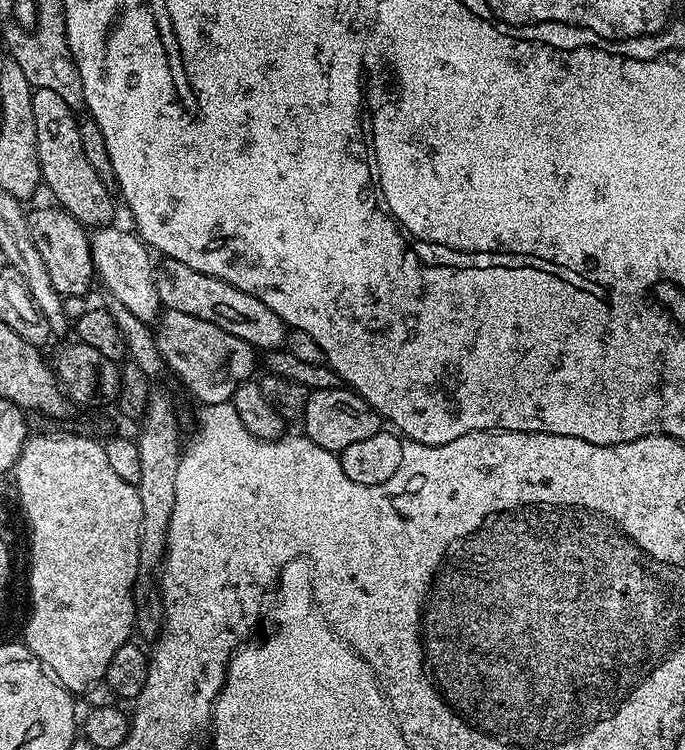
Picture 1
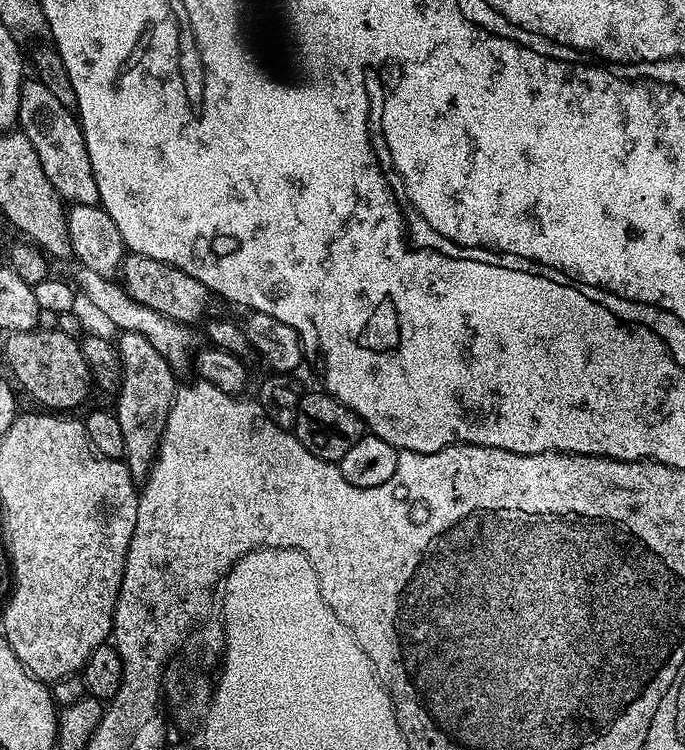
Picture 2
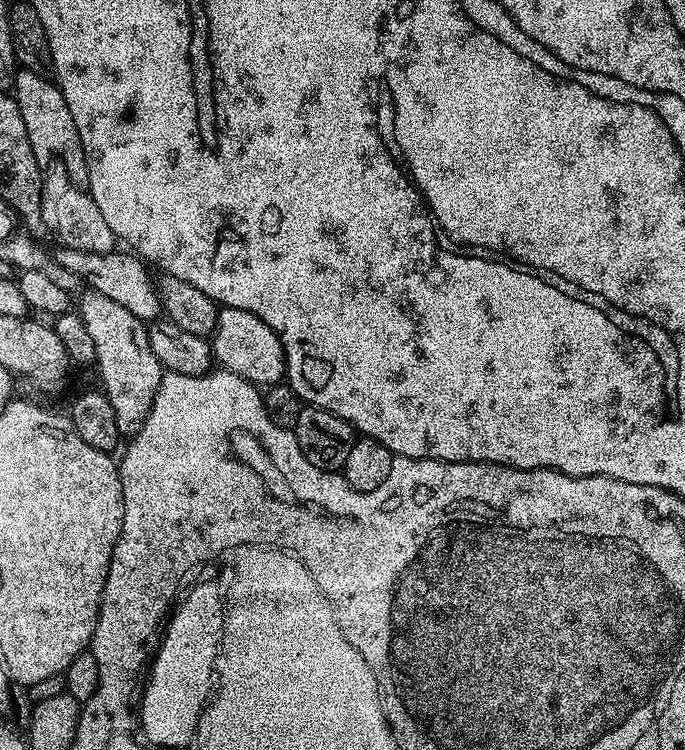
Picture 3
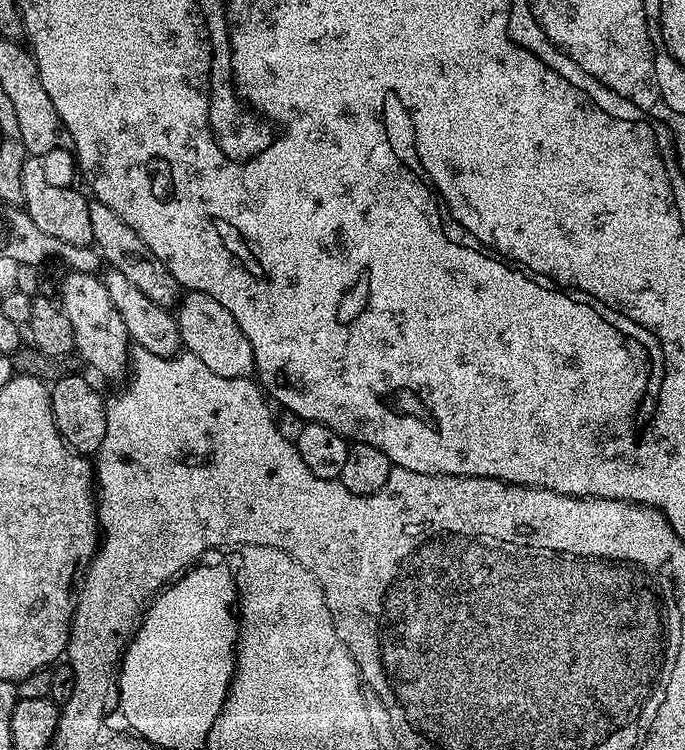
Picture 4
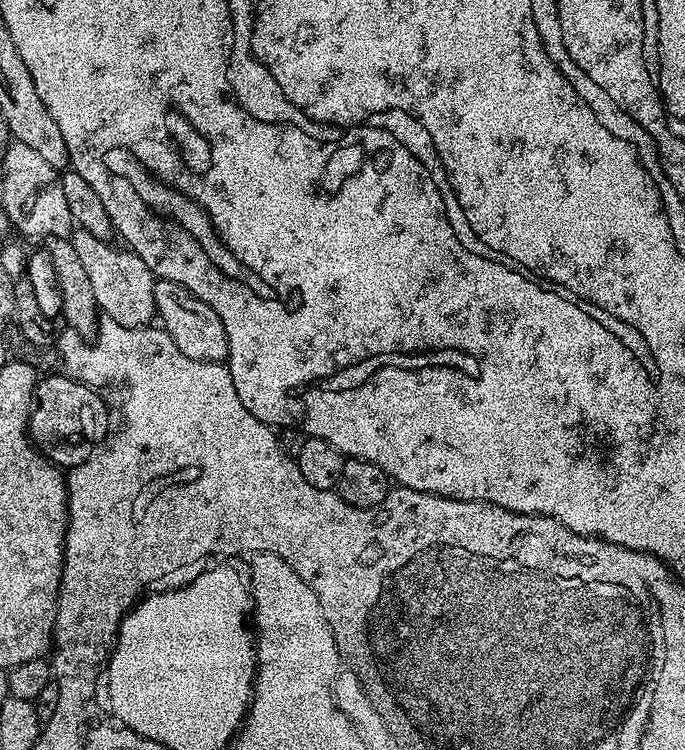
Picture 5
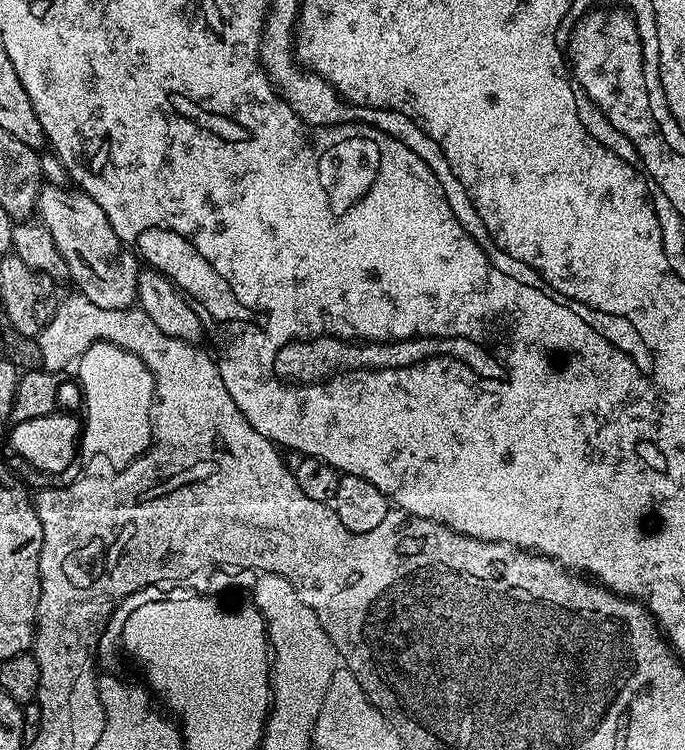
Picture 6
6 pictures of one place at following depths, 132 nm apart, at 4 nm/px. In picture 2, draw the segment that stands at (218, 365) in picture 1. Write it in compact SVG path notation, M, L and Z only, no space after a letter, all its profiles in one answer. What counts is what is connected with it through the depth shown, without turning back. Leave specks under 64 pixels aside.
M81 266L76 270L74 284L79 295L90 298L90 302L95 302L110 317L110 322L114 322L117 330L142 334L142 338L146 338L146 342L150 342L150 346L154 346L154 350L158 350L158 354L162 354L166 358L166 362L171 366L173 372L183 374L187 368L190 368L194 360L194 347L192 348L193 329L189 325L166 318L162 314L158 314L158 310L150 310L150 306L142 306L142 302L134 302L134 298L126 295L123 287L115 279Z

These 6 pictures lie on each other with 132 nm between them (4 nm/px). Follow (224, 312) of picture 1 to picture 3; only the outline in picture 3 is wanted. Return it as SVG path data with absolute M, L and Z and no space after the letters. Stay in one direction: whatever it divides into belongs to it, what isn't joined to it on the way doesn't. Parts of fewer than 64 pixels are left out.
M65 246L58 248L54 252L56 264L70 270L91 291L106 294L106 298L118 302L118 306L126 306L126 310L130 310L130 314L134 314L139 320L151 322L161 315L160 296L156 292L157 281L154 276L152 280L148 273L149 265L141 257L128 250L94 253Z

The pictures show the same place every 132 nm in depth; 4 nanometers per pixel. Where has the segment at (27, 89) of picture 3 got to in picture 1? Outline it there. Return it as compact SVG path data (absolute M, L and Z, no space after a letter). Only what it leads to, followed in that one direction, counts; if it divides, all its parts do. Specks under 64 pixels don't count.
M35 89L32 94L32 109L34 110L34 126L38 130L38 160L40 162L40 178L43 187L52 191L57 205L76 219L79 224L95 230L111 225L116 220L116 204L112 201L113 193L106 186L102 186L102 178L94 174L94 166L86 159L86 150L82 150L80 137L80 120L77 113L63 98L54 94L54 90Z

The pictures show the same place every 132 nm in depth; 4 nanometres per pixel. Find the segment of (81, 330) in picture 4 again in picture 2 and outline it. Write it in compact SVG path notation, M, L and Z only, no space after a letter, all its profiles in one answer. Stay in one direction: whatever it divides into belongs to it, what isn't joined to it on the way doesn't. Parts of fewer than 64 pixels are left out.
M120 332L115 341L120 353L120 390L115 393L114 411L118 426L122 426L122 439L125 440L124 460L128 465L133 480L140 482L152 471L152 461L160 449L160 439L172 409L172 399L178 387L177 373L166 362L142 334Z

